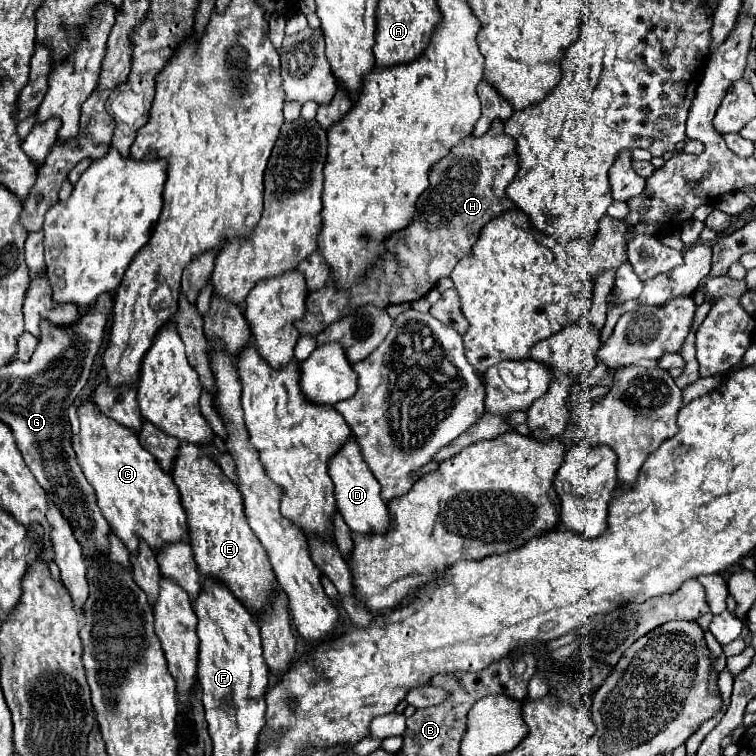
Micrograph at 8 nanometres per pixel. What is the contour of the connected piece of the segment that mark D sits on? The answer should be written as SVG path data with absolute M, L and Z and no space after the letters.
M353 437L347 441L347 445L329 461L329 475L333 477L335 485L335 501L337 509L343 515L345 523L351 527L351 531L357 531L361 535L373 535L373 533L387 533L391 525L387 503L379 495L379 483L375 481L373 473L369 471L367 463L361 459L361 449L353 441Z

